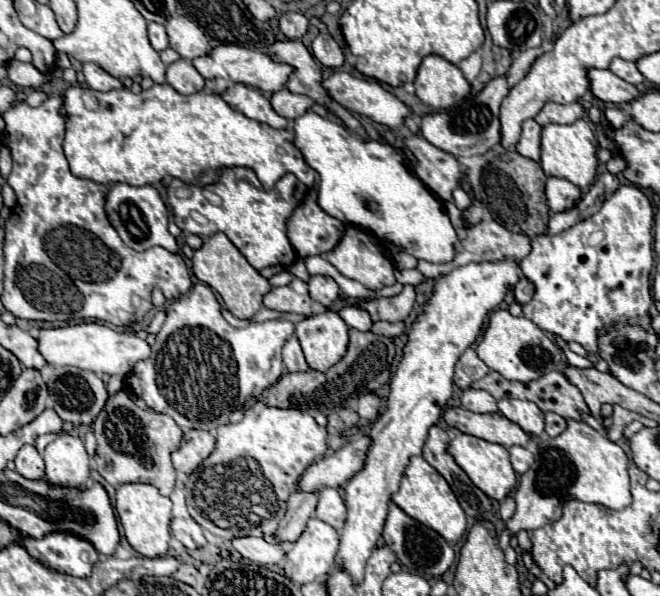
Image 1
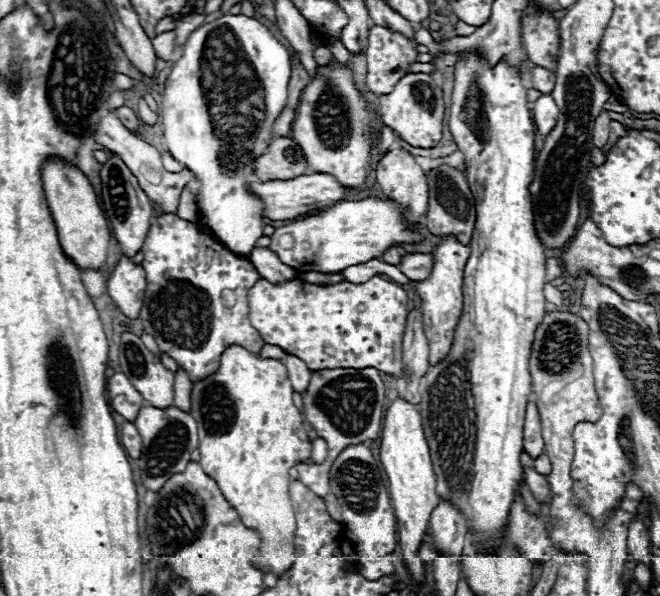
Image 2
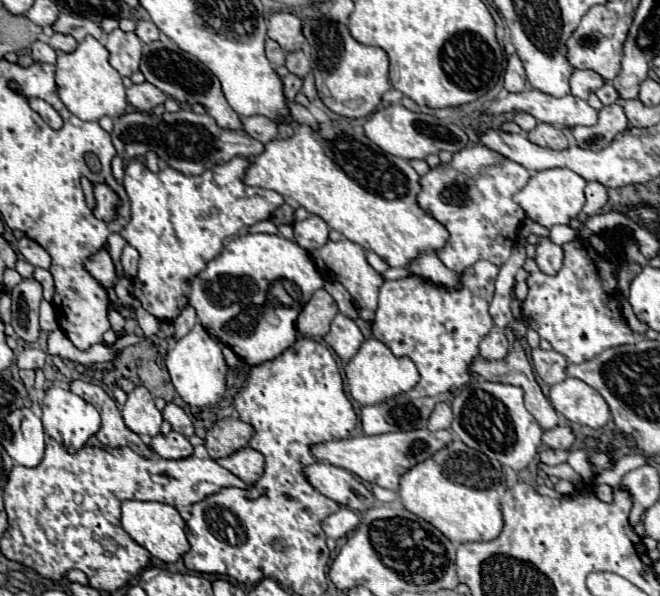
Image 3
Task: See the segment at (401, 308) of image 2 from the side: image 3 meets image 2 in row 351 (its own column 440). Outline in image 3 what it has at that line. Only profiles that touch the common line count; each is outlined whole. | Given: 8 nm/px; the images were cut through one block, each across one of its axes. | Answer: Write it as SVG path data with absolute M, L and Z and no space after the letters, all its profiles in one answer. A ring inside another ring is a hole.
M488 260L466 268L460 274L462 288L442 288L422 276L406 276L384 280L380 286L378 310L370 324L372 336L384 342L396 356L408 356L418 368L420 382L392 400L376 406L362 406L360 418L364 434L386 434L394 430L426 428L426 420L438 402L454 398L456 390L470 382L470 364L478 358L480 340L494 328L488 314L488 304L494 294L498 266ZM370 418L382 420L374 422Z

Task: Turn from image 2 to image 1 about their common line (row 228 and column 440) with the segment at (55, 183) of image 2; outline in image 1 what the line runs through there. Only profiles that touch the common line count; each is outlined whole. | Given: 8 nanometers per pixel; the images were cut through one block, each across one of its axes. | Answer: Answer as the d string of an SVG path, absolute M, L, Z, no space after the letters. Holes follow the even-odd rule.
M434 54L422 60L414 88L424 104L438 110L446 110L470 94L470 82L462 76L458 66Z

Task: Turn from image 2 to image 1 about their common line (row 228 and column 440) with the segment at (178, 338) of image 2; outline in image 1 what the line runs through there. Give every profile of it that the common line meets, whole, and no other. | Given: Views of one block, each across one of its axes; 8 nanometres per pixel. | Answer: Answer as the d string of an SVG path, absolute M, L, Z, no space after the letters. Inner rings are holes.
M424 136L404 138L404 146L414 154L412 172L444 202L454 202L452 190L460 188L460 180L468 176L468 168L462 166L452 154L432 146Z

